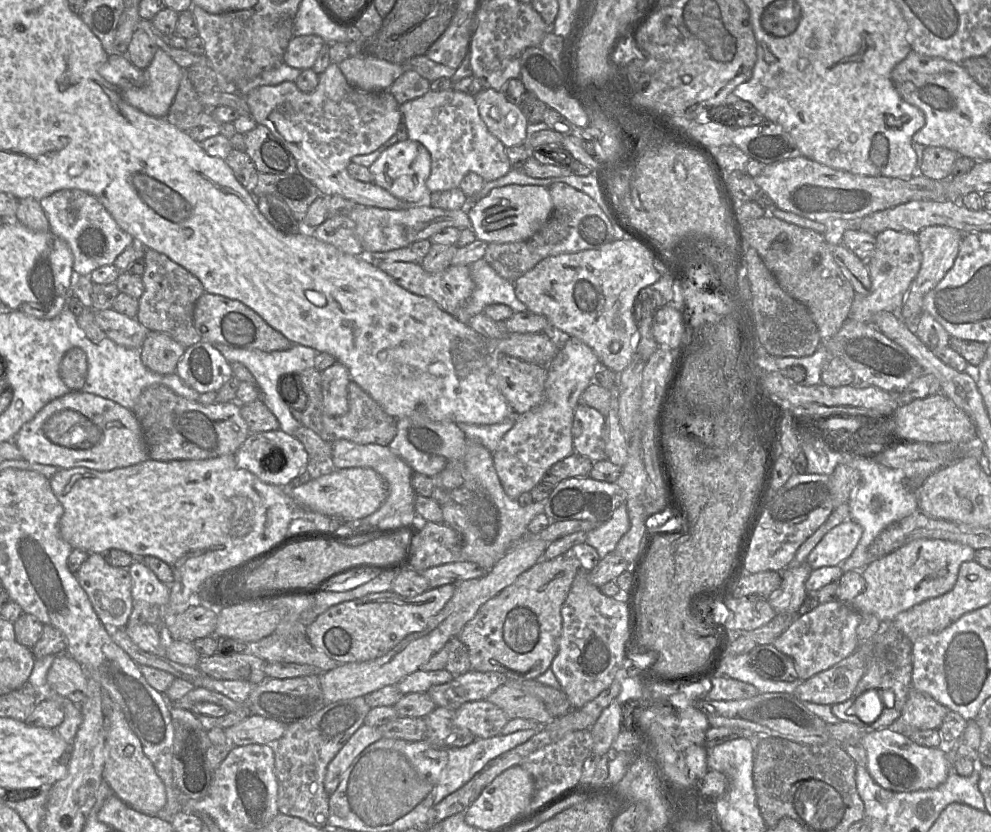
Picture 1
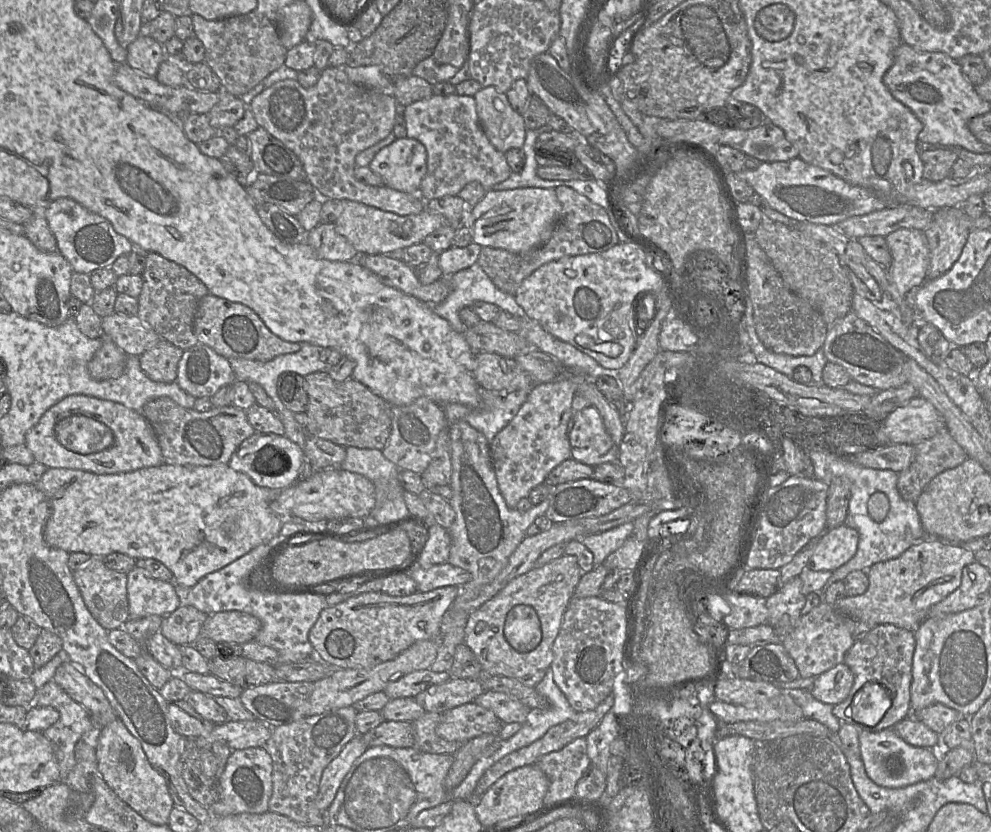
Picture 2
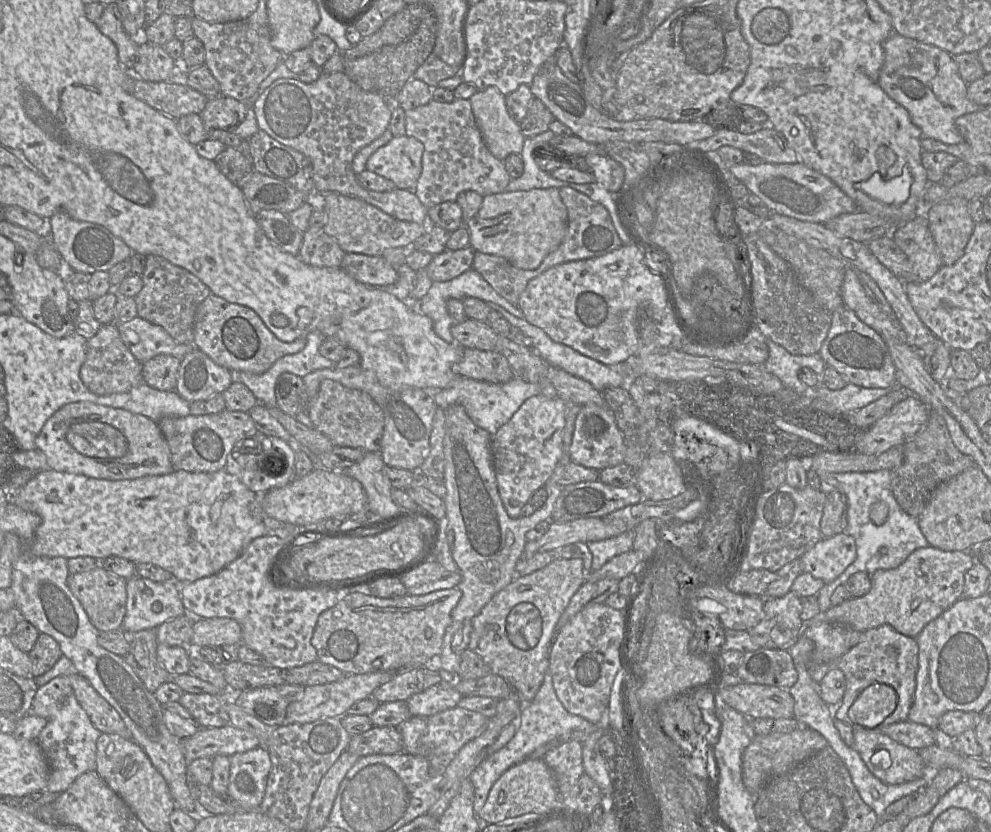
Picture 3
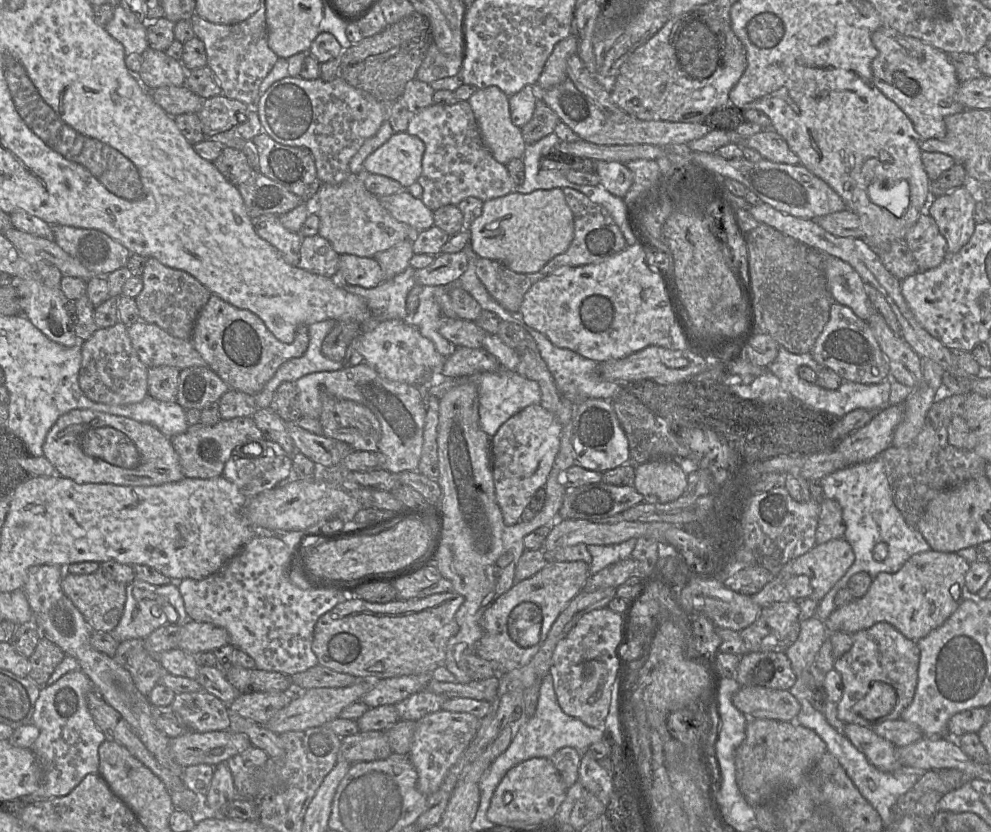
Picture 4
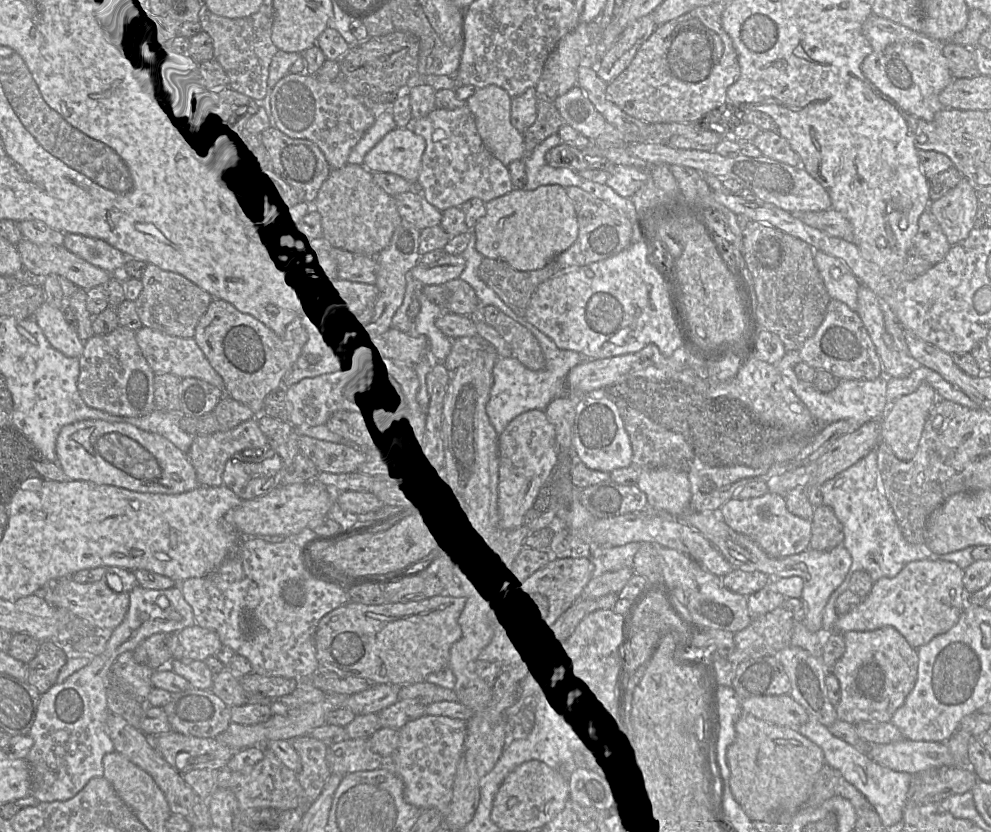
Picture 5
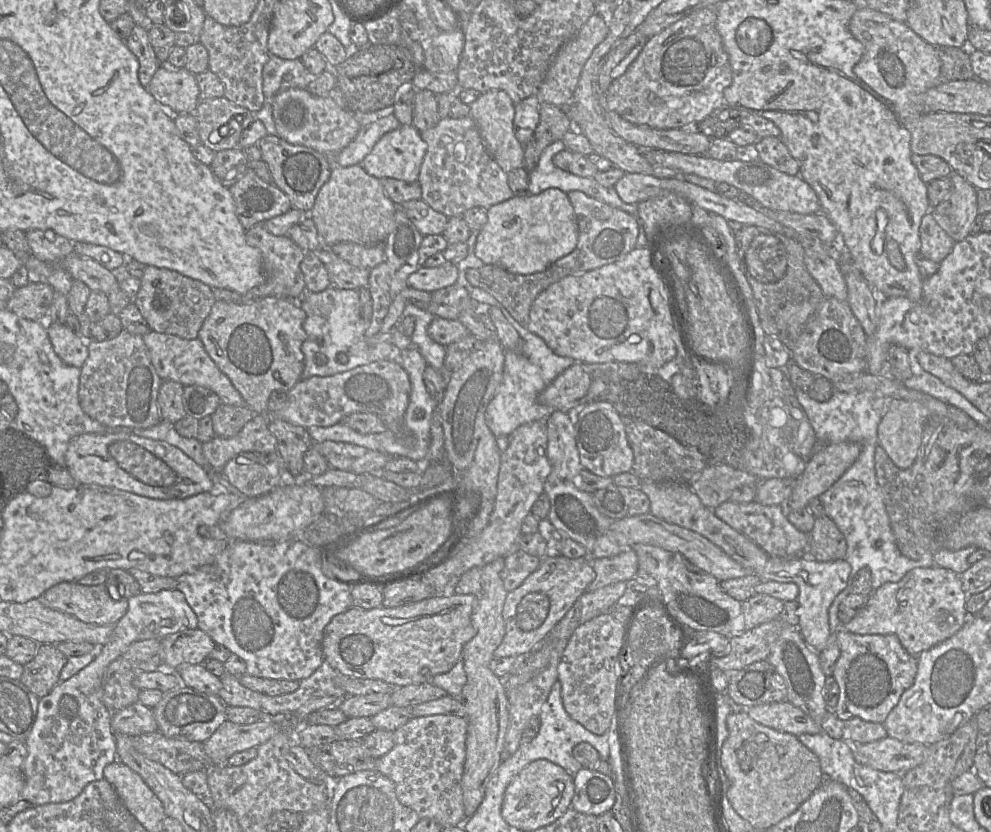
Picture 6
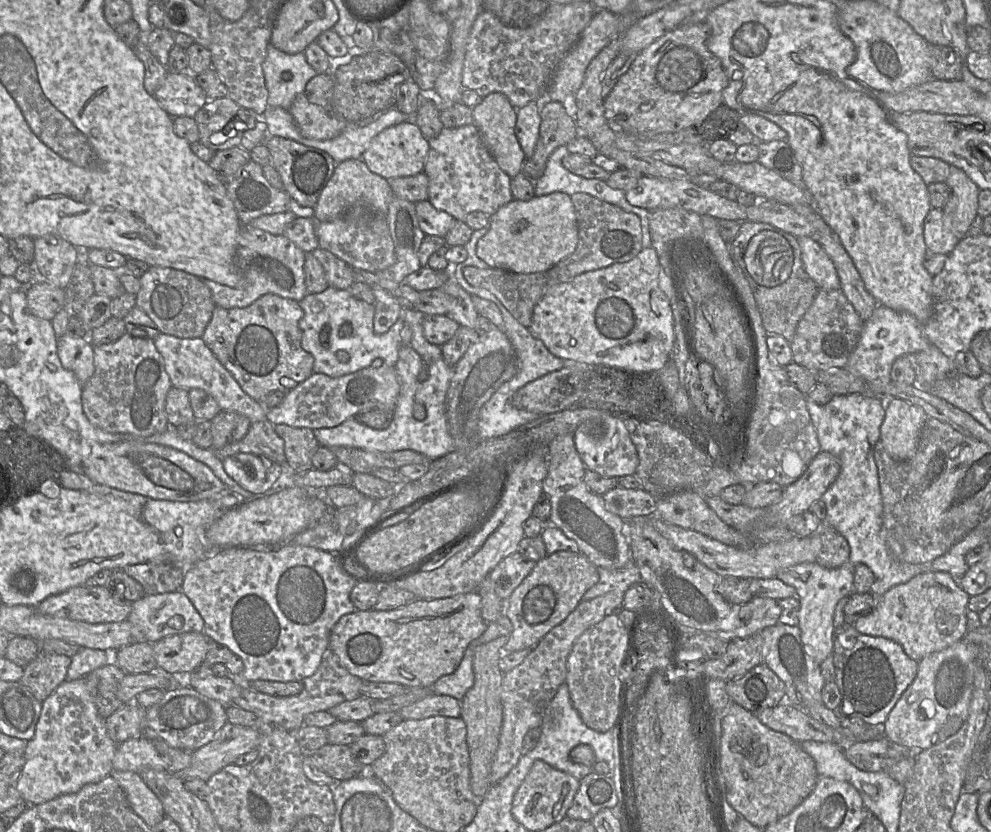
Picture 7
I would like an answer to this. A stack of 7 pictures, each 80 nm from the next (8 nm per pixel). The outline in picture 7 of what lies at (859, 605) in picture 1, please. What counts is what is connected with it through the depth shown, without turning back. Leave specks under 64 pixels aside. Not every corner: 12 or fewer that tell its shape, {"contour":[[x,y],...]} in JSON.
{"contour":[[920,573],[853,624],[919,662],[968,632],[970,596]]}

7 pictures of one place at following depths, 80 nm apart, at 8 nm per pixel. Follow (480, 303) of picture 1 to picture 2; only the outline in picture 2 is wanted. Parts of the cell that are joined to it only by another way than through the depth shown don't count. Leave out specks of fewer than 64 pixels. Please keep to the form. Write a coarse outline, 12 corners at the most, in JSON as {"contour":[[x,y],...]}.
{"contour":[[477,261],[450,277],[451,292],[430,306],[456,332],[459,311],[479,301],[525,316],[514,296],[496,287]]}

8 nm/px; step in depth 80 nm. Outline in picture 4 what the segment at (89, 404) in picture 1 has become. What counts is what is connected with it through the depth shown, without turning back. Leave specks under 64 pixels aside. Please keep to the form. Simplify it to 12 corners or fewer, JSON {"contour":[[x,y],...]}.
{"contour":[[74,409],[43,454],[77,483],[185,478],[159,429]]}

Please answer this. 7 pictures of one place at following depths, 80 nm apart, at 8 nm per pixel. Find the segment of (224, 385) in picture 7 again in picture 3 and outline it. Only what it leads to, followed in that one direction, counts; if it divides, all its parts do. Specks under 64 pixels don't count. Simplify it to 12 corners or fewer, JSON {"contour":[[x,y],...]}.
{"contour":[[136,316],[115,322],[141,363],[158,355],[182,360],[195,347]]}

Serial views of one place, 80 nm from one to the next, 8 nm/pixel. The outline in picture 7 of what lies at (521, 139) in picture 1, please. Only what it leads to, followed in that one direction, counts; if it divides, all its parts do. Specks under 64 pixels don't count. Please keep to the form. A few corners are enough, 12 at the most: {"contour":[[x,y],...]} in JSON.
{"contour":[[500,92],[472,108],[485,147],[511,178],[525,153],[517,109]]}

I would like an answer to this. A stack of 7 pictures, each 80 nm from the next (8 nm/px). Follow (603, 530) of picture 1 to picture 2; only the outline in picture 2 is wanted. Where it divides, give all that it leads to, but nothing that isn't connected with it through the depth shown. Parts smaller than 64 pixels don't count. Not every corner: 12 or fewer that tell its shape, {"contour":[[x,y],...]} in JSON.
{"contour":[[633,522],[581,540],[593,553],[594,568],[632,536]]}

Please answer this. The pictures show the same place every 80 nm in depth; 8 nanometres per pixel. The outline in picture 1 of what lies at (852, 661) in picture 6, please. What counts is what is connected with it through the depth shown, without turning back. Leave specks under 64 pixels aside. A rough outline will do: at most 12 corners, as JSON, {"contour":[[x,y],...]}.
{"contour":[[890,624],[870,639],[865,672],[853,695],[831,705],[855,722],[853,704],[885,690],[869,730],[896,723],[911,688],[913,643]]}

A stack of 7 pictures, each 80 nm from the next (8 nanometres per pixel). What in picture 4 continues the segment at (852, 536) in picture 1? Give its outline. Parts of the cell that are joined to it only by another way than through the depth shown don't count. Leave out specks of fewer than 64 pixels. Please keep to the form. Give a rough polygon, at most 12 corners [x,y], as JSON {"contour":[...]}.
{"contour":[[842,537],[815,544],[782,570],[809,577],[819,602],[854,560]]}

